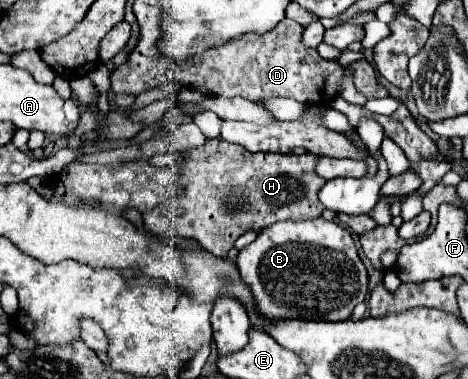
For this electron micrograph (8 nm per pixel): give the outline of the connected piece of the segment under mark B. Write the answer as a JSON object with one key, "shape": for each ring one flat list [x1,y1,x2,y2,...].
{"shape":[[322,217,308,221,280,221,262,229,254,243,244,247,236,259,242,281,252,289,256,311,270,321,312,319,312,321,346,321,352,309,368,294,369,275,358,257,354,239,348,229]]}

